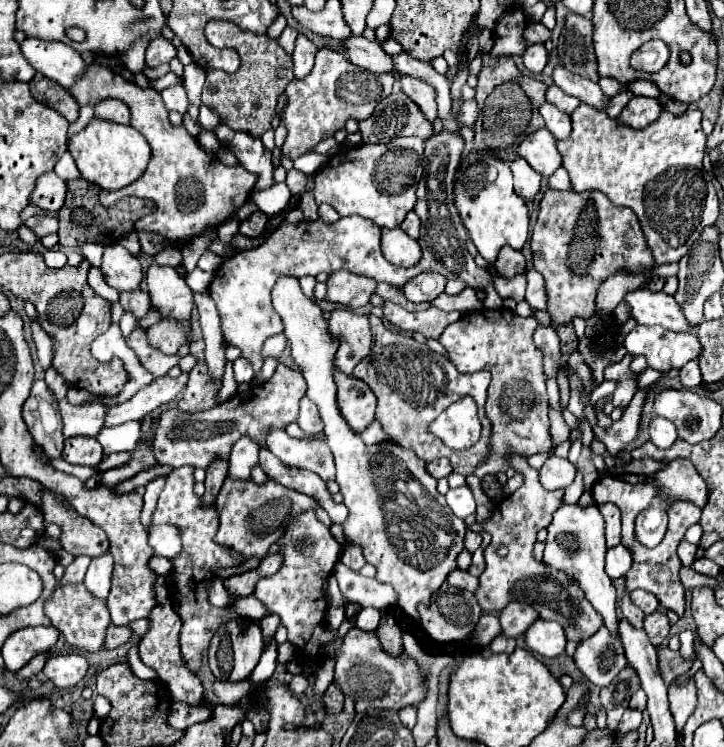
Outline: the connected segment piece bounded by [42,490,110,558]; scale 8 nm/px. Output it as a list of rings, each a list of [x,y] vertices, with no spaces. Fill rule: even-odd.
[[[48,490],[42,496],[42,510],[44,510],[46,522],[54,522],[54,524],[62,526],[60,544],[66,552],[70,552],[74,556],[86,554],[90,558],[98,558],[108,552],[110,542],[108,542],[106,532],[102,532],[102,528],[90,524],[90,520],[86,520],[78,512],[68,512],[64,506],[60,506],[54,500],[52,492],[48,492]]]

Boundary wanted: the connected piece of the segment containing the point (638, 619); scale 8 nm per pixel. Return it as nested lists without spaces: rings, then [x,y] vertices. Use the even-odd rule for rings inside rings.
[[[628,594],[620,600],[620,610],[622,610],[622,616],[624,616],[634,628],[642,628],[642,624],[644,624],[644,612],[630,602]]]

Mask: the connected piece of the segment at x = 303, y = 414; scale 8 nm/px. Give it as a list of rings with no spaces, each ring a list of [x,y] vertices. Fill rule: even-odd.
[[[306,396],[300,402],[298,426],[307,434],[320,434],[322,432],[322,420],[318,416],[318,410],[314,408],[314,402],[310,402]]]

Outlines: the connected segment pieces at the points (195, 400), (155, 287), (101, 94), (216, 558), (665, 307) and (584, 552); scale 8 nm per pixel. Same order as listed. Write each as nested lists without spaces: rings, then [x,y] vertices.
[[[192,340],[190,352],[198,358],[198,364],[190,372],[190,380],[182,398],[178,400],[178,408],[182,412],[208,410],[210,406],[216,406],[214,398],[222,384],[212,384],[208,378],[206,364],[204,364],[204,340]]]
[[[152,264],[148,268],[146,282],[152,306],[156,306],[164,318],[190,320],[190,310],[194,304],[192,290],[176,268]]]
[[[90,64],[86,66],[84,74],[68,88],[70,94],[78,100],[78,104],[98,104],[104,98],[118,98],[124,100],[130,106],[132,112],[132,126],[146,138],[146,142],[152,148],[152,156],[148,162],[148,168],[144,174],[132,182],[130,186],[124,186],[120,190],[102,190],[100,202],[104,206],[110,206],[118,198],[124,196],[138,196],[138,198],[150,198],[156,202],[158,210],[154,214],[148,214],[140,218],[134,226],[136,230],[154,230],[170,242],[184,242],[192,236],[198,236],[204,228],[220,226],[224,220],[234,216],[238,208],[248,200],[252,194],[252,188],[256,184],[256,174],[244,170],[242,166],[228,168],[224,166],[216,154],[204,152],[198,142],[186,132],[186,128],[174,128],[168,122],[168,110],[162,104],[162,98],[152,88],[138,88],[136,84],[124,80],[120,74],[114,74],[110,68],[102,64]]]
[[[180,466],[174,468],[168,478],[166,486],[158,496],[158,506],[156,512],[152,514],[152,524],[174,524],[182,530],[182,544],[184,552],[172,560],[172,580],[174,580],[174,606],[176,612],[182,618],[182,632],[180,632],[180,650],[184,660],[188,662],[188,668],[198,674],[200,660],[204,650],[208,648],[208,642],[222,624],[234,618],[232,610],[226,608],[214,608],[208,604],[206,598],[206,588],[216,578],[216,568],[232,568],[238,564],[240,556],[232,552],[230,548],[222,548],[214,542],[214,536],[218,532],[218,514],[212,508],[202,508],[200,496],[194,494],[194,478],[192,478],[194,468],[190,466]]]
[[[634,290],[624,298],[632,308],[632,318],[638,324],[646,326],[664,326],[672,332],[696,332],[698,326],[688,324],[682,306],[674,300],[674,296],[666,292],[650,292],[650,290]]]
[[[562,504],[554,512],[554,520],[548,526],[548,538],[544,548],[542,562],[548,568],[562,570],[566,576],[584,590],[588,602],[594,610],[602,616],[604,626],[610,630],[612,636],[620,638],[618,632],[618,614],[616,614],[616,588],[610,576],[604,572],[604,558],[606,558],[606,544],[604,544],[604,520],[596,506],[580,508],[578,504]]]

